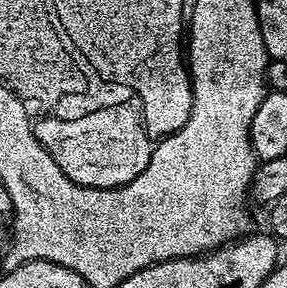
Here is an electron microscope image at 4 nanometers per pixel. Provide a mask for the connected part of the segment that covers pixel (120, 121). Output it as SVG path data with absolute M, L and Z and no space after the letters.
M131 95L122 101L110 102L92 109L95 110L75 119L37 119L34 122L33 133L55 163L59 164L59 169L76 185L92 189L116 189L125 186L147 169L153 154L154 142L145 129L141 98Z

